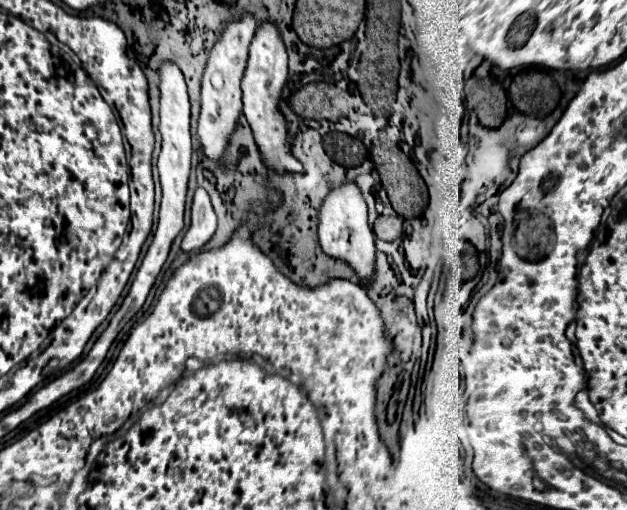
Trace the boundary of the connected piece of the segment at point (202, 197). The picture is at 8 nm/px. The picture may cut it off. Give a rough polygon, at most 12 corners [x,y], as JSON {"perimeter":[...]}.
{"perimeter":[[198,187],[192,223],[182,251],[198,251],[212,239],[216,213],[206,189]]}

